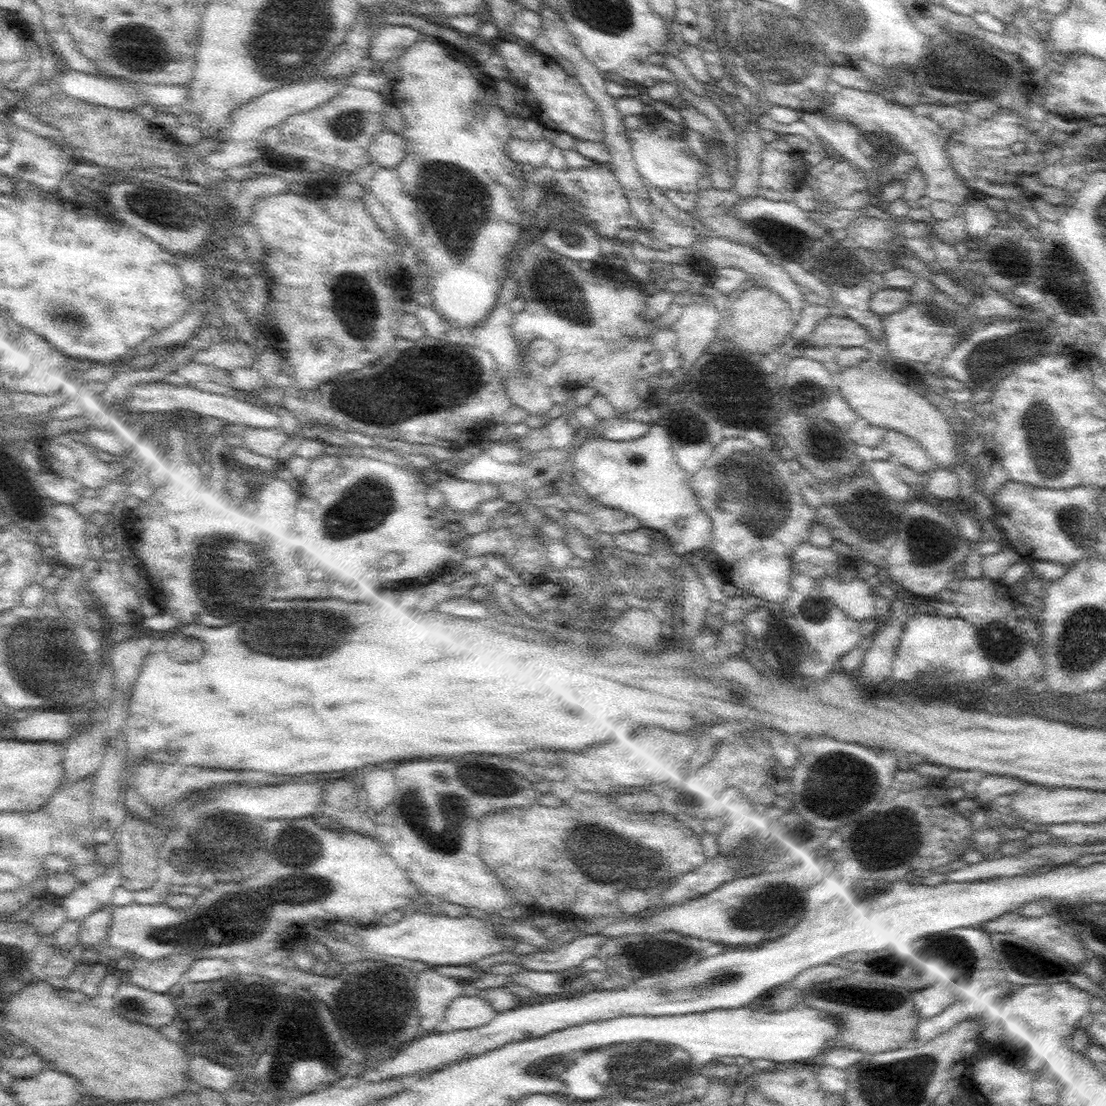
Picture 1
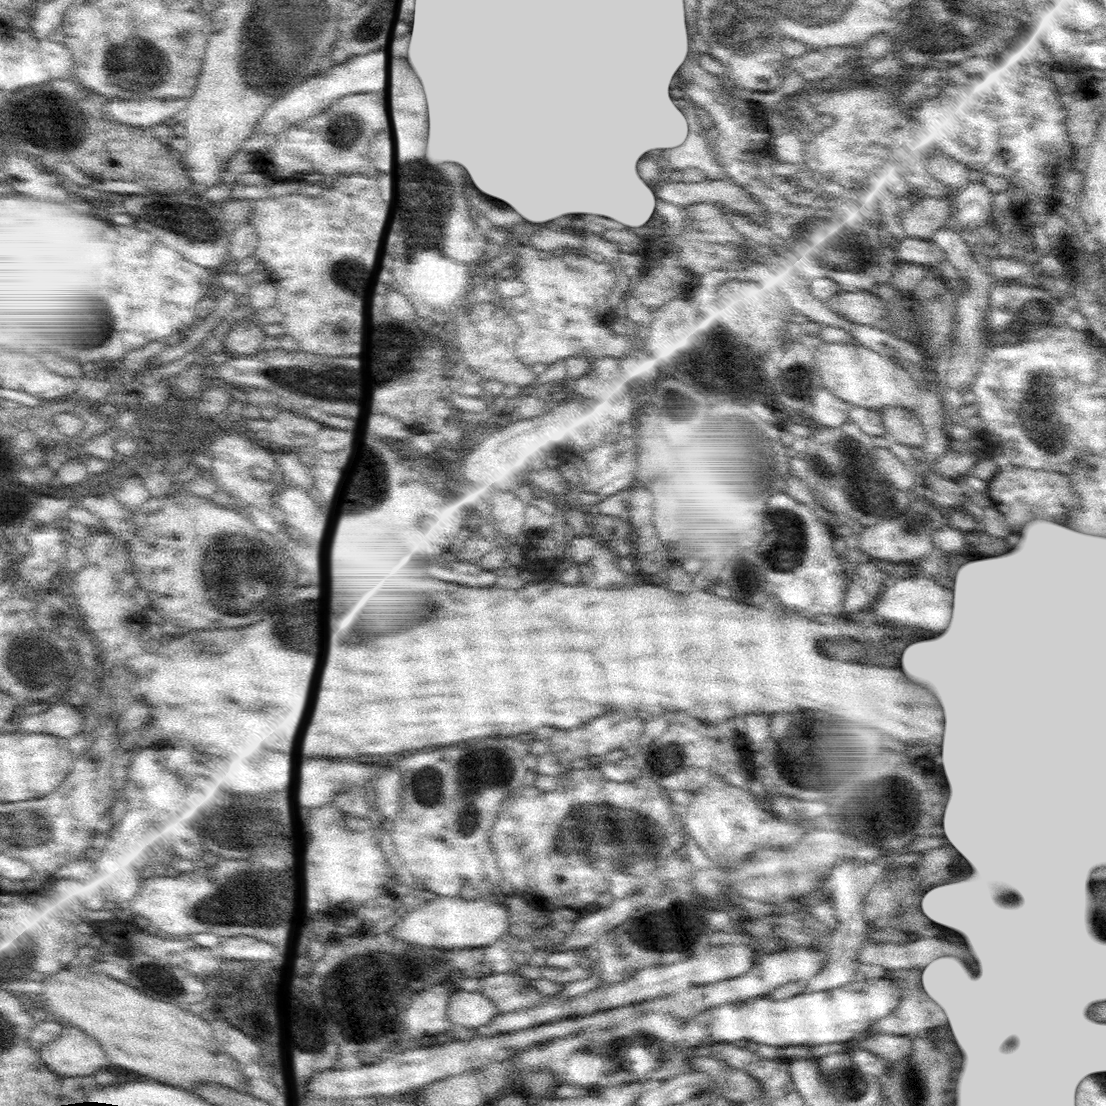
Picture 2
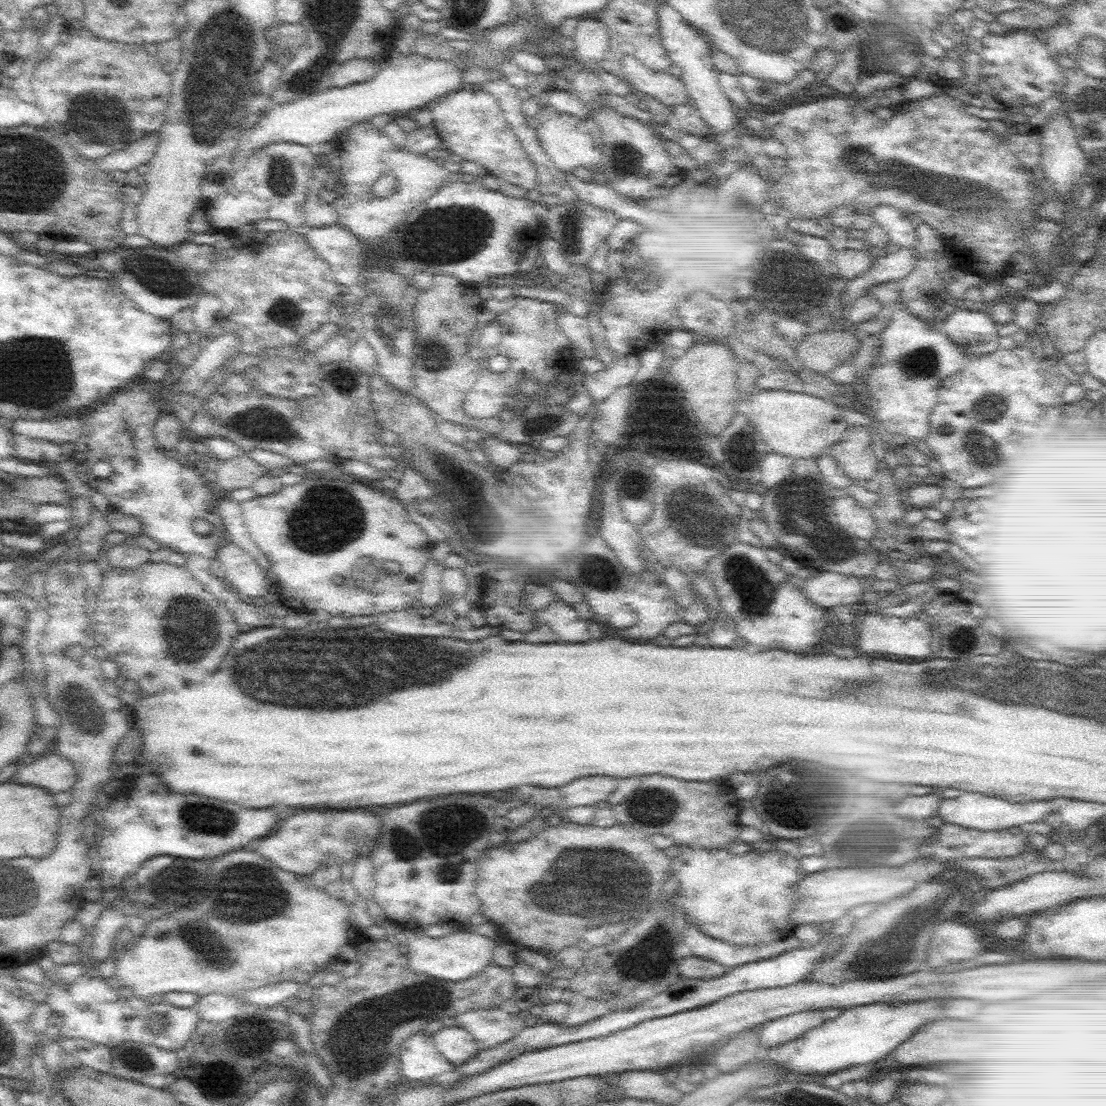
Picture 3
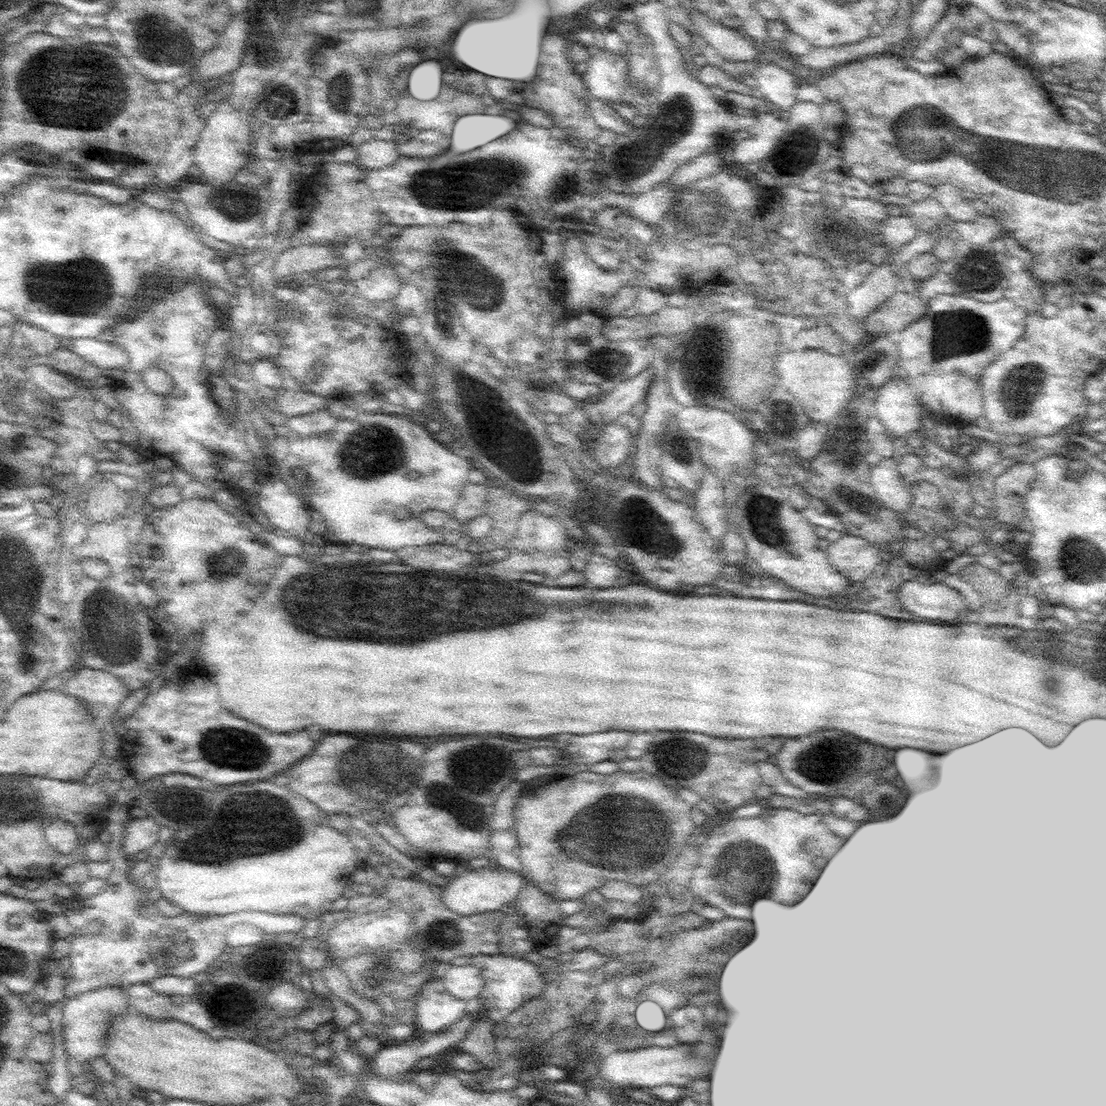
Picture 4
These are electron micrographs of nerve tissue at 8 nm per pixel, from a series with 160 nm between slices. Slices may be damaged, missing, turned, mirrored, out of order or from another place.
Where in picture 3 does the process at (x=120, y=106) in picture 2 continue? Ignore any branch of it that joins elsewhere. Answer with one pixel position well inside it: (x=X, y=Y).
(x=140, y=153)

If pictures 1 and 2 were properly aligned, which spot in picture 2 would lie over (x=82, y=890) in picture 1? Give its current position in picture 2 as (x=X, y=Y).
(x=81, y=875)

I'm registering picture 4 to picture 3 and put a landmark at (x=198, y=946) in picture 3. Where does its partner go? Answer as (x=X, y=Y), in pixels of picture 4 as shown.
(x=213, y=873)

